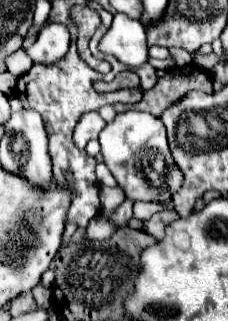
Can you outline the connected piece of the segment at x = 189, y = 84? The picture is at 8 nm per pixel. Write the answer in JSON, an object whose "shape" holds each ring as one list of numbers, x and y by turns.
{"shape":[[190,63,182,69,174,67,174,69,168,69,166,75,162,79,158,79,158,83,150,91,144,91,144,97,140,103,136,103,134,107,116,105,116,111,136,109,136,111,148,111,154,117,160,117,172,103,182,99,192,89,212,91,210,75,204,69,196,67,194,63]]}

